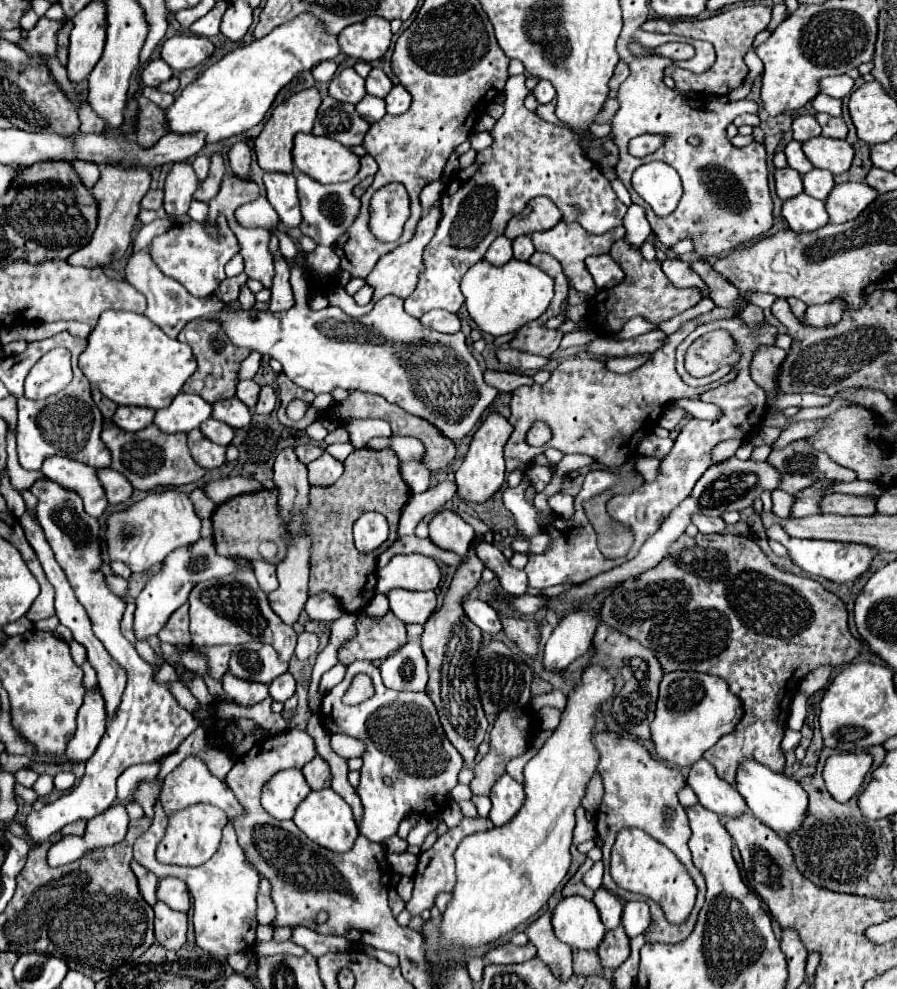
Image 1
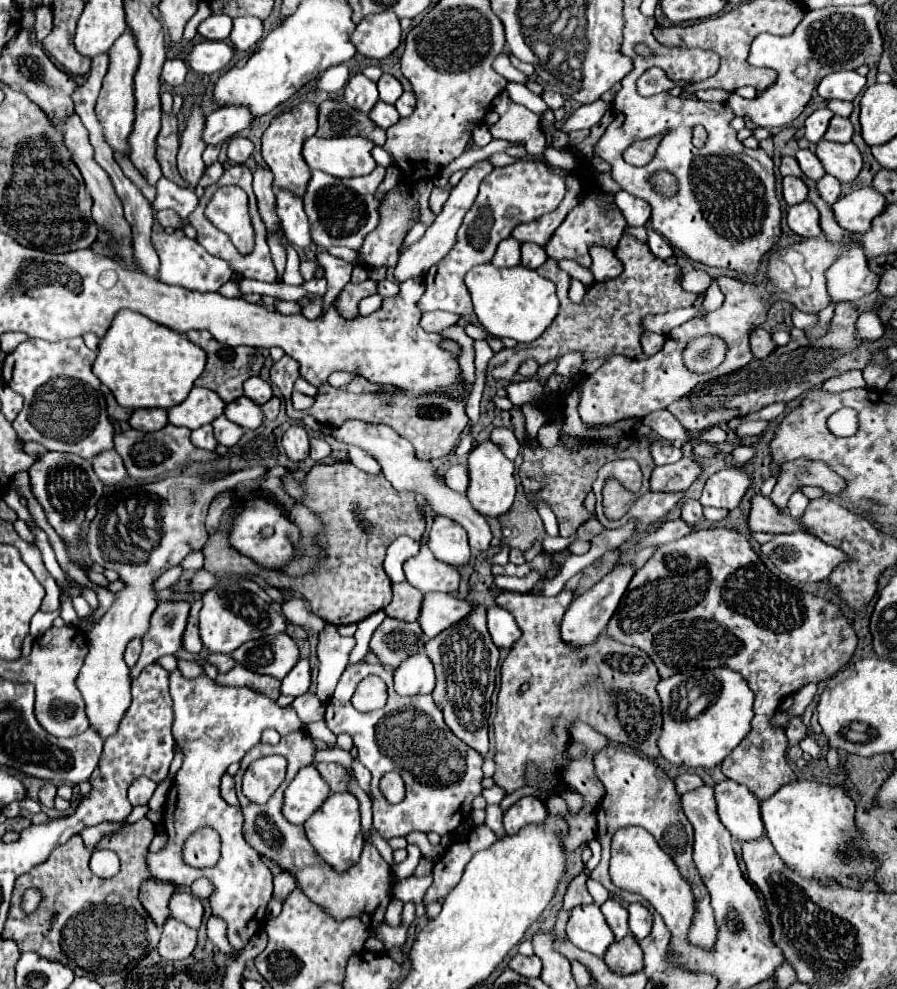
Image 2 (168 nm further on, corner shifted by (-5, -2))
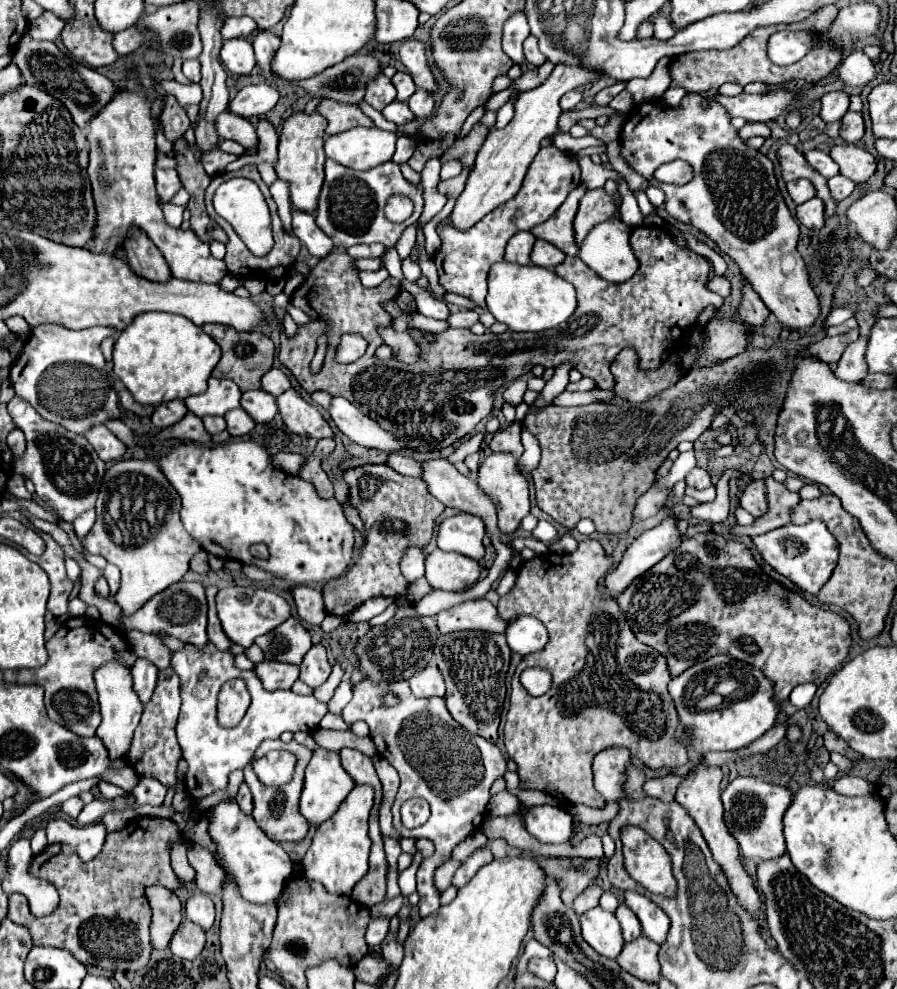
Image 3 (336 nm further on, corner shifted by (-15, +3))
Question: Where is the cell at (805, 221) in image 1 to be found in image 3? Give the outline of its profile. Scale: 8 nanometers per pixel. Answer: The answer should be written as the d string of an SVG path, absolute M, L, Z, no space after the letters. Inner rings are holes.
M812 198L800 206L796 206L796 218L810 230L820 230L824 226L824 202L820 198Z

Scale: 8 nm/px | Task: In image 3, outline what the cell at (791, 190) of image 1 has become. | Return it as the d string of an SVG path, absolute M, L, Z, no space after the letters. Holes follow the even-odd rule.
M804 178L788 182L788 192L790 192L790 198L794 200L794 204L802 204L802 202L814 198L814 194L816 194L814 186Z

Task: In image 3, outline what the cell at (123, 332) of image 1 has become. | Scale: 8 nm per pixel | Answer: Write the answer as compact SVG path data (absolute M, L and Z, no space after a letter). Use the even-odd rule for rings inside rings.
M146 312L136 316L116 338L112 354L114 374L132 392L134 400L156 406L152 412L152 424L156 428L168 428L186 416L188 410L182 400L206 390L206 380L218 360L220 346L216 346L214 340L202 332L202 328L184 316L172 316L164 312Z

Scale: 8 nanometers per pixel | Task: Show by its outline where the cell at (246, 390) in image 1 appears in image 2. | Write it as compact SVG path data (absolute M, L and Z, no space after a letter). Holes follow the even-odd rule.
M250 377L250 379L246 381L246 385L244 385L244 395L250 397L254 403L264 405L264 403L274 395L274 391L272 391L272 385L266 383L264 379L260 379L260 377Z

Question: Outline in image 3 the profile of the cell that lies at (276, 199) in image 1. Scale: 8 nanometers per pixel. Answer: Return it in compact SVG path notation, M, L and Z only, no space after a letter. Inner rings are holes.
M292 204L292 228L294 234L300 238L300 242L304 242L310 254L316 258L324 258L334 246L332 240L316 226L314 214L298 210L294 204Z

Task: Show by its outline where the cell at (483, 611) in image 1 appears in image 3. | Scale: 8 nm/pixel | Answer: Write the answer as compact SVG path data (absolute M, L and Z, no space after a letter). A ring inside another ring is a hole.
M516 616L514 620L508 620L506 640L512 652L526 656L544 648L548 642L548 632L544 624L534 616Z

